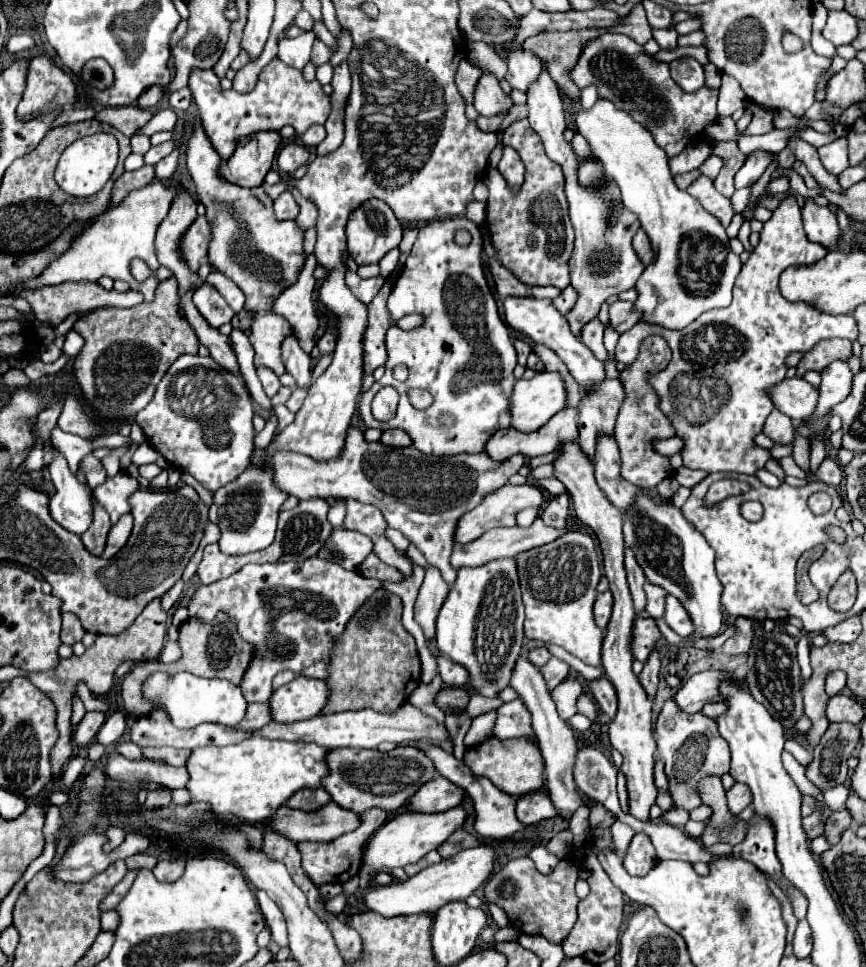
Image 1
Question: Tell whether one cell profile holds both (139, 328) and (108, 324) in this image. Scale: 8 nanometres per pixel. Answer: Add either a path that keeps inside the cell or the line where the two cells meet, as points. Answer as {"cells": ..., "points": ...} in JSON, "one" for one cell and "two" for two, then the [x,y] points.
{"cells":"one","points":[[124,325]]}

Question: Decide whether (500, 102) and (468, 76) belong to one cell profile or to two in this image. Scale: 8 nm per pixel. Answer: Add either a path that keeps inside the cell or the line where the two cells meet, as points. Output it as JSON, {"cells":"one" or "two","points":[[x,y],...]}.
{"cells":"two","points":[[479,116],[479,113],[476,111],[473,102],[474,93],[478,81],[480,80],[480,77],[483,74]]}

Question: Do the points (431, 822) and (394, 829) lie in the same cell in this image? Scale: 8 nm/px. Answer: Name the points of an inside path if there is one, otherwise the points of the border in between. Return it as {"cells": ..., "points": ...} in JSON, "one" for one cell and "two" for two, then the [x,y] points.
{"cells":"one","points":[[412,823]]}

